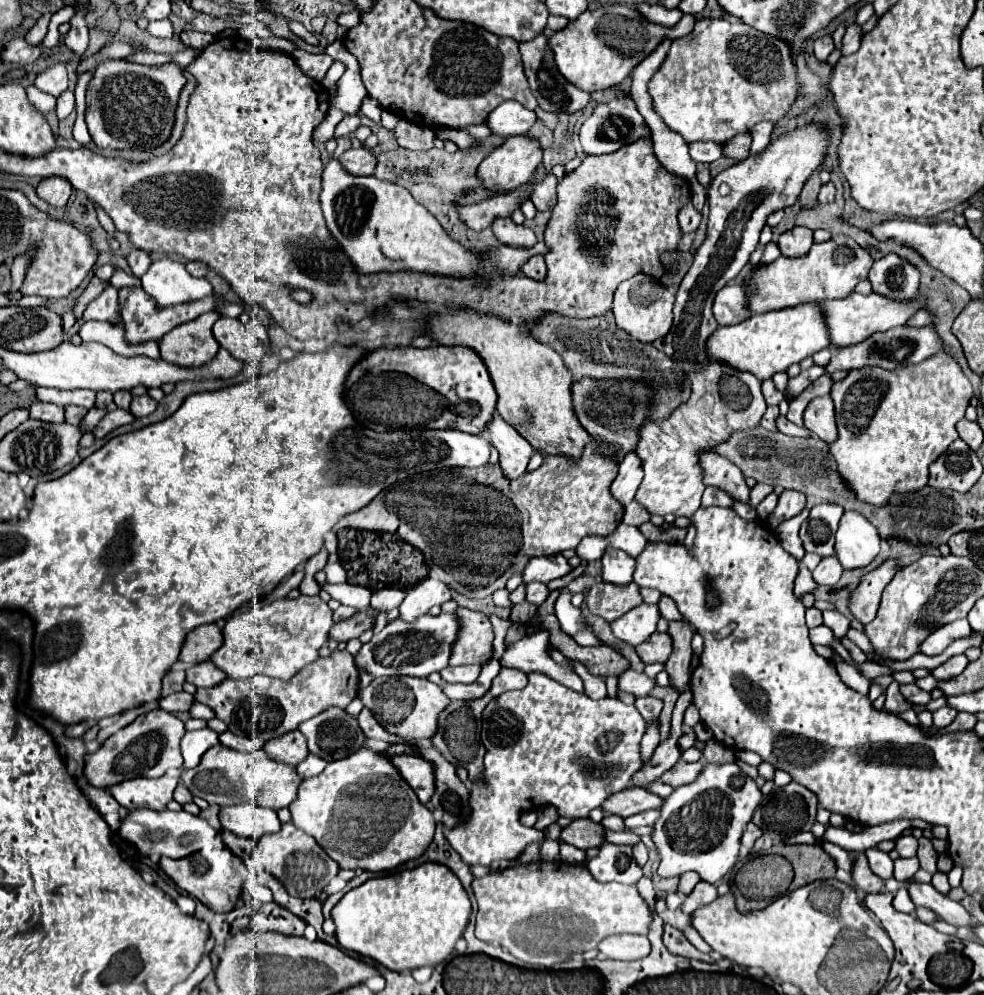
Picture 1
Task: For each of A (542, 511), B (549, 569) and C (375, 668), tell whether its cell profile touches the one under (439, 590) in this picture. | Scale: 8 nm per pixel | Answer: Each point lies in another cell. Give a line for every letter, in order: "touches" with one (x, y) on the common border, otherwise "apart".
A: touches (441, 580)
B: apart
C: touches (414, 620)

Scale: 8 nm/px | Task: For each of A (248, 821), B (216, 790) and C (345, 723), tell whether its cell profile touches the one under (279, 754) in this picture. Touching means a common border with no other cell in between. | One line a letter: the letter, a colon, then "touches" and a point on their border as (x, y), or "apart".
A: apart
B: touches (277, 759)
C: touches (305, 739)

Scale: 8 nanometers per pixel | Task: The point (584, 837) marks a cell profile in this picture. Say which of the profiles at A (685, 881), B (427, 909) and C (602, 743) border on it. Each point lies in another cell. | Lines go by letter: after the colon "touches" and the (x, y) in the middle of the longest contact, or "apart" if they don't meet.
A: apart
B: apart
C: touches (581, 817)

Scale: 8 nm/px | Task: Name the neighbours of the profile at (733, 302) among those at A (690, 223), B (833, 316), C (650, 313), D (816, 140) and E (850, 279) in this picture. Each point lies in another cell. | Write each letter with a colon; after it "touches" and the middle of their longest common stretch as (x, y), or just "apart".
A: apart
B: apart
C: apart
D: touches (712, 304)
E: touches (748, 304)

